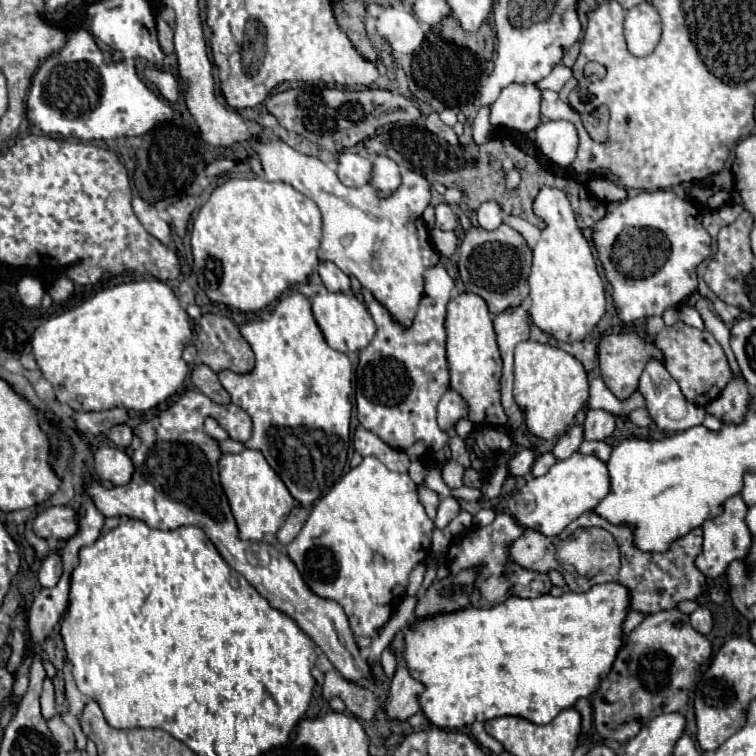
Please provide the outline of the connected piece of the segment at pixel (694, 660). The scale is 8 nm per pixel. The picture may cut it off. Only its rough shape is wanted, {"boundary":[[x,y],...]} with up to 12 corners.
{"boundary":[[675,610],[623,640],[591,696],[603,738],[679,712],[711,642]]}

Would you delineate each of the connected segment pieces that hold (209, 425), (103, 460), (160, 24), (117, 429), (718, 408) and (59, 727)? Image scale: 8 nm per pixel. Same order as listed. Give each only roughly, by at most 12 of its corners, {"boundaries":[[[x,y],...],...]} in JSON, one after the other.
{"boundaries":[[[207,418],[204,429],[207,434],[221,442],[226,432],[213,418]],[[95,450],[93,468],[99,480],[127,484],[133,474],[125,450]],[[157,16],[159,44],[167,56],[174,54],[173,28]],[[117,424],[109,432],[115,446],[129,448],[133,432],[127,424]],[[733,378],[705,410],[731,424],[745,422],[747,384]],[[59,714],[47,720],[53,738],[65,752],[75,748],[71,728]]]}

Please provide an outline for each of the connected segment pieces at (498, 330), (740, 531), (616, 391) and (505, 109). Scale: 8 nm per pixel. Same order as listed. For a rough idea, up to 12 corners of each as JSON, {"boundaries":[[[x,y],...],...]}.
{"boundaries":[[[523,306],[495,316],[503,356],[501,402],[509,428],[517,430],[523,412],[515,404],[513,348],[529,340],[529,314]],[[735,494],[703,522],[695,566],[707,578],[749,554],[747,504]],[[635,334],[599,342],[603,382],[619,400],[637,390],[649,358],[663,358]],[[511,84],[491,104],[491,130],[531,132],[541,92]]]}

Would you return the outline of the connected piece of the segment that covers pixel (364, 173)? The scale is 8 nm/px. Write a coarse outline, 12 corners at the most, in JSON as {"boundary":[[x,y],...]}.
{"boundary":[[345,150],[337,176],[345,186],[371,178],[371,160]]}

